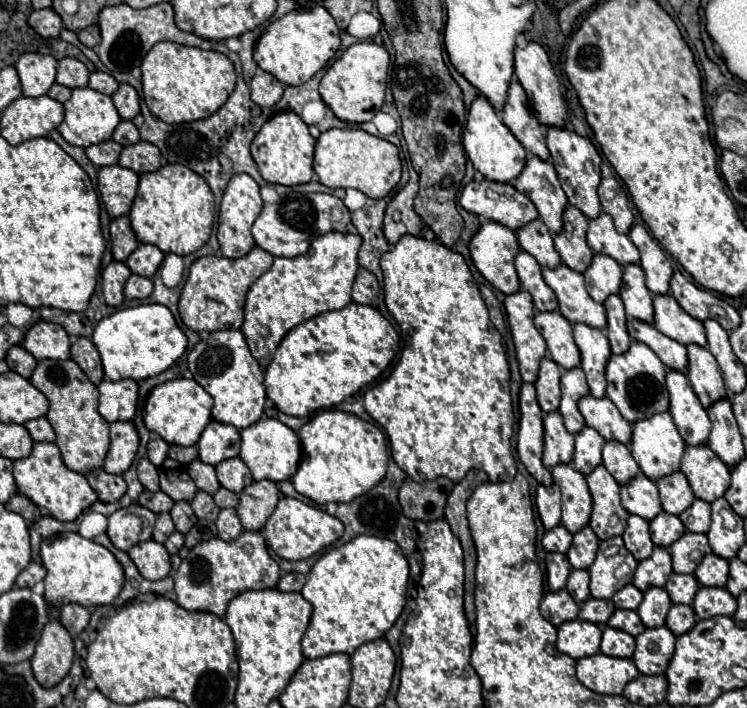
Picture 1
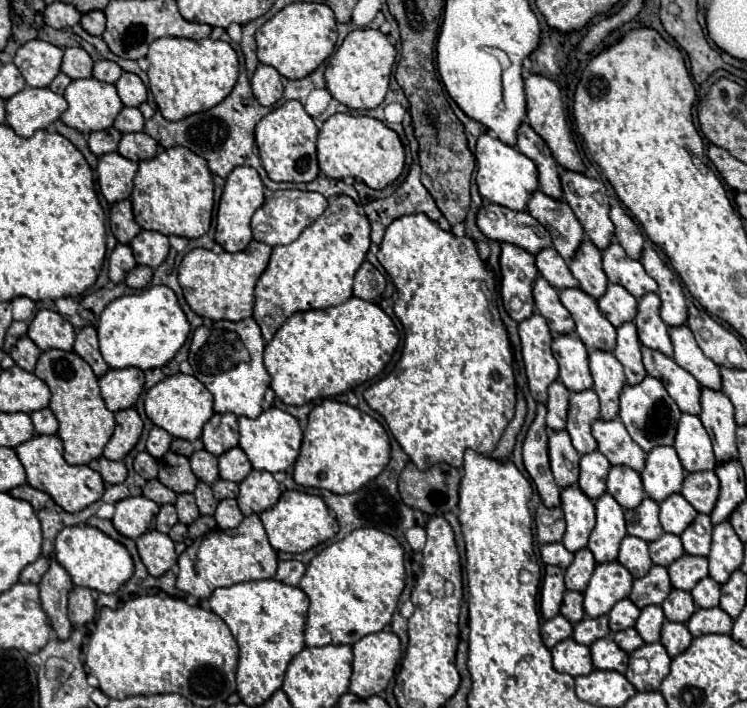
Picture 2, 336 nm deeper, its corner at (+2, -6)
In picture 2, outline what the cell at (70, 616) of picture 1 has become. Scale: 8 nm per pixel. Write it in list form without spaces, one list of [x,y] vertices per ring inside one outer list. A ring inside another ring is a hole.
[[[73,587],[69,593],[69,619],[73,625],[85,625],[93,621],[97,613],[93,591],[87,587]]]

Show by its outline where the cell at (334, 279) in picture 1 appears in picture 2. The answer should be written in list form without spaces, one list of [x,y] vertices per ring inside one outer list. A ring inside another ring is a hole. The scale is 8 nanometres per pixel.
[[[337,195],[337,197],[329,199],[325,213],[319,219],[315,219],[293,243],[273,247],[269,265],[263,271],[263,275],[259,277],[257,287],[255,287],[255,313],[253,313],[253,317],[259,323],[265,341],[271,341],[275,331],[293,313],[309,311],[309,309],[327,309],[333,305],[341,305],[351,297],[353,275],[361,267],[363,255],[369,249],[369,233],[371,233],[369,219],[365,213],[361,213],[359,205],[349,195]]]

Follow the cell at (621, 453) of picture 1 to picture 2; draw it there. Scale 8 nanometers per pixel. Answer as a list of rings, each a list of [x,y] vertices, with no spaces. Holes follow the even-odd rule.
[[[619,465],[619,467],[611,467],[609,477],[607,477],[607,493],[623,507],[623,509],[635,509],[643,497],[643,483],[637,471]]]

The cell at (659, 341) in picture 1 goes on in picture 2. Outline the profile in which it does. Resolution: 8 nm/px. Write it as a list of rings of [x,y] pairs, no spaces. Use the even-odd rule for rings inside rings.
[[[643,347],[641,351],[643,351],[643,365],[647,373],[651,377],[657,377],[665,385],[665,389],[669,391],[669,395],[673,397],[673,401],[679,405],[683,413],[697,415],[701,411],[699,381],[691,373],[681,369],[671,357],[647,347]]]

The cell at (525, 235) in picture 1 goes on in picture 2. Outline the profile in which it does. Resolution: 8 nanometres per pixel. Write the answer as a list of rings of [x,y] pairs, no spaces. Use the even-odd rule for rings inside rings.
[[[553,247],[543,249],[541,253],[537,253],[535,255],[535,265],[537,265],[541,277],[545,277],[555,289],[579,287],[579,281],[571,275],[567,263],[561,259],[561,255]]]

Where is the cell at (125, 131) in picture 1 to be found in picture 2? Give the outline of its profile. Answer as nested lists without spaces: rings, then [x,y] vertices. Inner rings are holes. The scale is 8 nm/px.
[[[123,107],[119,111],[119,115],[115,117],[115,123],[113,123],[113,127],[121,133],[143,131],[143,125],[145,125],[145,119],[137,107]]]

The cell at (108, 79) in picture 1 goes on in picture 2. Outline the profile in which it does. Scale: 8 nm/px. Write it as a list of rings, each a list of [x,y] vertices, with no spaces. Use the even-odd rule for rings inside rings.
[[[97,61],[95,67],[93,67],[93,77],[99,79],[99,81],[109,81],[109,83],[115,83],[119,77],[121,77],[123,69],[115,63],[115,61]]]

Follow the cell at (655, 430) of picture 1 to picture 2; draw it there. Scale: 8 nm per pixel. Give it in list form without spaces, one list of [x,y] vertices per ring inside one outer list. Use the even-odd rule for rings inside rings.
[[[657,447],[647,455],[641,481],[645,493],[661,503],[669,495],[679,493],[685,479],[685,469],[673,447]]]

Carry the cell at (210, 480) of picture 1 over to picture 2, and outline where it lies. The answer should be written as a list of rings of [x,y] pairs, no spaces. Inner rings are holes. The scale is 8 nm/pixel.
[[[201,449],[197,453],[193,453],[191,457],[191,469],[193,473],[205,481],[207,485],[213,485],[217,479],[219,479],[219,469],[217,469],[217,457],[211,455],[209,451]]]

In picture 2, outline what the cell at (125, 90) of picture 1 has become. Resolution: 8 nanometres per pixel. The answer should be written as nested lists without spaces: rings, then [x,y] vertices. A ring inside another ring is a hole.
[[[123,73],[119,77],[119,81],[115,83],[115,87],[119,91],[123,105],[127,105],[127,107],[139,107],[147,99],[147,89],[145,89],[141,77],[135,73]]]

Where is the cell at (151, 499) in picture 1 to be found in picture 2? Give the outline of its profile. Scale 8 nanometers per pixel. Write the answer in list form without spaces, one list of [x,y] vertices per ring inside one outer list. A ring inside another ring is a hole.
[[[151,479],[151,481],[147,481],[147,483],[143,485],[143,495],[145,495],[147,499],[159,503],[159,505],[175,503],[175,499],[177,499],[177,495],[175,495],[169,487],[165,487],[161,481],[157,481],[157,479]]]

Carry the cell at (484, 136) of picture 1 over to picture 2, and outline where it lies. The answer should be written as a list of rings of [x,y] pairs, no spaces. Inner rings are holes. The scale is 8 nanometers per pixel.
[[[483,133],[479,137],[475,159],[477,161],[477,185],[481,197],[487,199],[489,203],[497,203],[513,211],[525,211],[527,201],[531,199],[533,191],[539,189],[535,163],[489,133]]]

